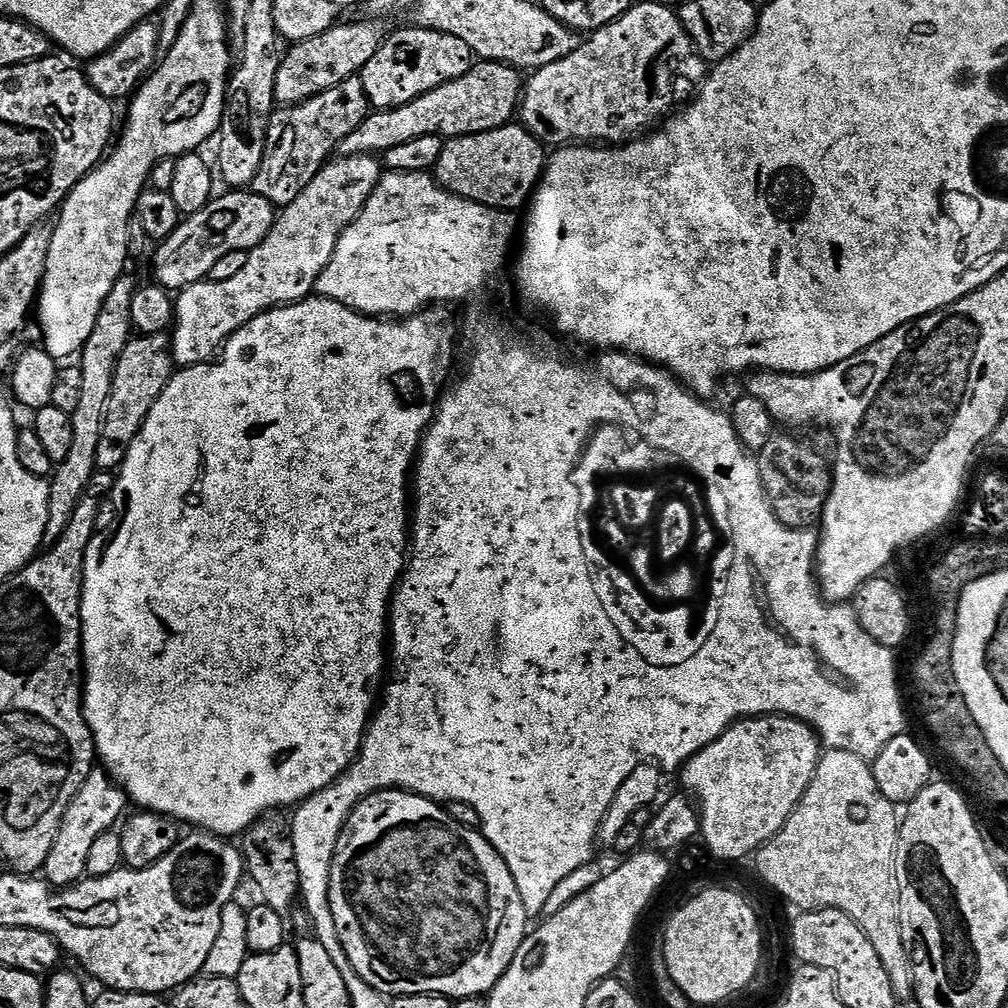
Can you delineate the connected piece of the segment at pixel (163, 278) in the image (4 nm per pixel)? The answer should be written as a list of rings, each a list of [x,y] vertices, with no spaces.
[[[228,190],[225,196],[217,195],[198,214],[183,217],[180,225],[155,249],[155,283],[176,294],[208,279],[210,270],[224,255],[231,252],[249,253],[270,234],[278,212],[266,198],[251,190]]]

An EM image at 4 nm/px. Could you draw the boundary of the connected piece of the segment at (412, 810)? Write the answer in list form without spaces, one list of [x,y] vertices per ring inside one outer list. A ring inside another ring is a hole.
[[[390,788],[370,794],[365,800],[359,800],[354,806],[354,810],[348,815],[348,821],[344,823],[344,829],[340,832],[332,865],[330,866],[330,894],[328,897],[330,898],[330,910],[334,914],[334,926],[338,930],[342,950],[346,952],[346,958],[350,958],[350,966],[354,966],[354,970],[360,975],[362,982],[366,982],[374,991],[385,998],[401,996],[402,994],[442,994],[449,998],[459,998],[462,996],[484,996],[491,993],[493,986],[502,978],[502,974],[506,974],[506,970],[512,964],[514,954],[518,954],[524,937],[530,931],[530,918],[526,914],[526,906],[522,906],[522,894],[518,894],[518,886],[514,882],[506,862],[498,854],[498,850],[494,850],[494,846],[484,837],[483,831],[467,828],[458,822],[454,822],[454,818],[450,818],[447,807],[441,806],[437,801],[428,800],[425,796],[419,796],[413,792],[402,792],[398,788]]]

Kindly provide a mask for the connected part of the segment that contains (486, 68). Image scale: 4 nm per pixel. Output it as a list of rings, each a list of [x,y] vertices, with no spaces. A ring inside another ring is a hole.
[[[480,60],[462,78],[454,78],[397,108],[373,111],[340,143],[340,156],[366,156],[383,154],[402,142],[427,136],[469,136],[486,130],[498,130],[517,115],[525,81],[519,68],[499,64],[493,60]]]

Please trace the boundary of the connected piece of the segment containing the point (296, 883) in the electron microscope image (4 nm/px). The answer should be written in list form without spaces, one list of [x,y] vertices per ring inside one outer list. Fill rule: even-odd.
[[[265,814],[255,820],[248,831],[243,833],[242,855],[247,879],[256,883],[260,891],[259,899],[270,906],[270,910],[278,910],[285,918],[298,908],[298,897],[301,895],[300,875],[294,858],[294,842],[289,821],[280,814]]]

